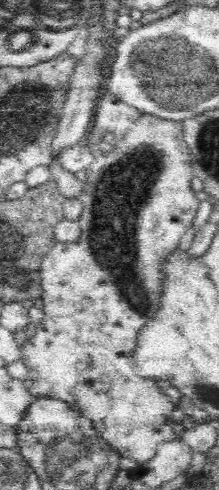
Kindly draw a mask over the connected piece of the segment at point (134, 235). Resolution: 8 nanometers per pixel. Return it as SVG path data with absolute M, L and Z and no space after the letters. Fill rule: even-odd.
M112 93L103 94L98 101L95 113L95 120L92 121L90 129L84 138L86 144L90 147L94 160L89 167L84 169L87 174L87 182L83 193L79 195L80 201L84 204L84 211L78 220L80 224L80 239L70 243L57 243L53 250L40 263L40 276L42 279L44 303L44 319L40 326L35 329L35 334L21 345L21 360L28 365L30 369L29 377L25 382L30 394L34 396L51 395L57 399L65 400L73 409L76 409L81 416L91 421L93 429L101 436L104 445L109 445L120 458L133 459L139 464L147 464L156 456L156 449L160 443L167 440L181 439L181 435L173 429L173 418L171 413L177 406L177 402L172 402L169 396L157 386L156 382L145 381L137 377L134 373L132 353L136 345L137 335L141 327L154 317L153 313L158 311L157 299L157 263L166 255L175 244L185 235L187 229L192 227L194 218L197 216L198 204L200 201L195 197L190 181L194 179L190 166L191 158L187 142L181 129L181 122L175 119L163 119L161 116L145 113L124 101L121 101Z

